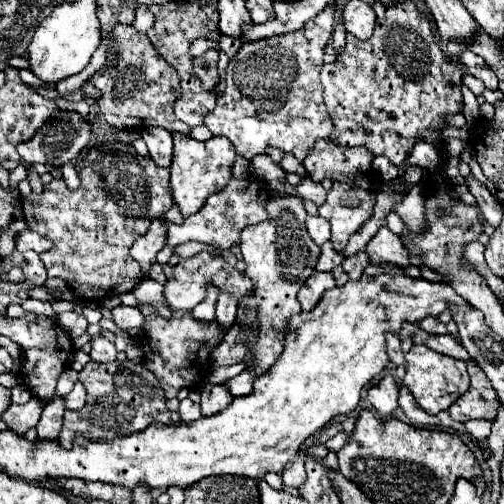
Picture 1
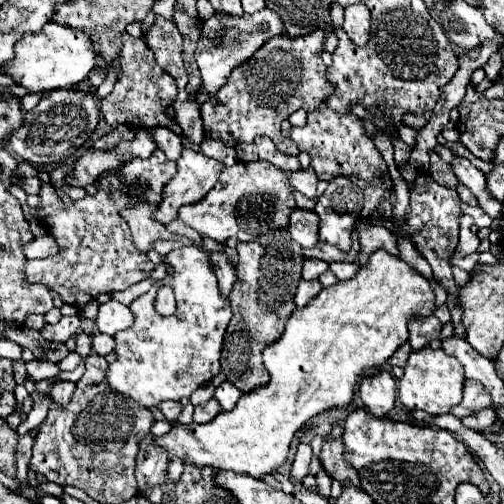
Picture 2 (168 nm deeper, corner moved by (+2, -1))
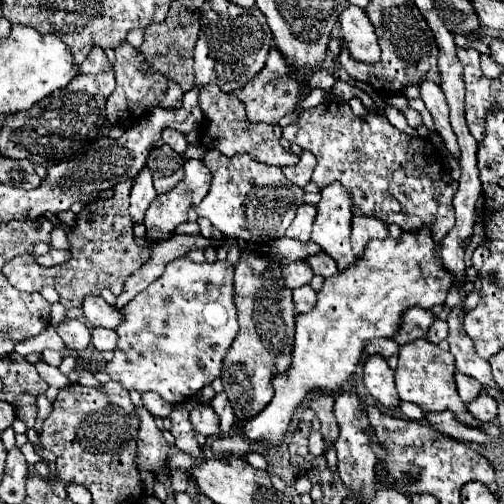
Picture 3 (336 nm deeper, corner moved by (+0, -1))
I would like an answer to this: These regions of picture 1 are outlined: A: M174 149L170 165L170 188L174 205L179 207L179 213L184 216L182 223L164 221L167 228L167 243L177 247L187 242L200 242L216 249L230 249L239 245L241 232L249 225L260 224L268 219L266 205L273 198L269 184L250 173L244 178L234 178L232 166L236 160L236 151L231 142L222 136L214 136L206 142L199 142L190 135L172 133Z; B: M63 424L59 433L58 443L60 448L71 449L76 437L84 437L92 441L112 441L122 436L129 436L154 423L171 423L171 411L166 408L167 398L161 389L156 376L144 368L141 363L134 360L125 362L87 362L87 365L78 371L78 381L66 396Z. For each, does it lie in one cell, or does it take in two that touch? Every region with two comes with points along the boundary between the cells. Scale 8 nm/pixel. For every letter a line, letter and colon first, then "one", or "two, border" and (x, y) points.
A: two, border (232, 176), (224, 187), (216, 191), (204, 202), (199, 211), (184, 218)
B: two, border (77, 381), (84, 387), (85, 401), (78, 409), (66, 409)

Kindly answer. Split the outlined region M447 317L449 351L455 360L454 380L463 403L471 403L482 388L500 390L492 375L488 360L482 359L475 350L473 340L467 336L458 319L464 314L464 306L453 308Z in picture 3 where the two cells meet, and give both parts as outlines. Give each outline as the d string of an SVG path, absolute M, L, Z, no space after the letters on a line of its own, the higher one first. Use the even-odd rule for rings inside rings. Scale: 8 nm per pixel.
M464 306L453 308L450 312L446 320L448 326L446 341L449 342L449 351L454 357L456 371L473 377L482 388L500 390L494 381L489 361L477 354L473 340L467 336L463 324L458 319L460 314L464 314Z
M455 370L454 380L459 397L465 404L471 403L481 392L482 386L473 377Z

